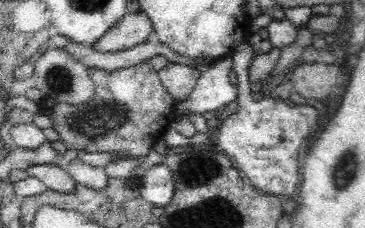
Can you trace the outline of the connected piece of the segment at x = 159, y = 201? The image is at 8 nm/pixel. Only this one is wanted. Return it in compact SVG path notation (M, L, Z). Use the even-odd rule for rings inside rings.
M166 164L148 165L144 176L140 178L140 185L141 195L148 203L164 208L171 204L175 193L175 180Z

